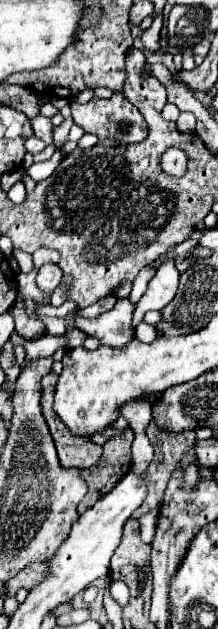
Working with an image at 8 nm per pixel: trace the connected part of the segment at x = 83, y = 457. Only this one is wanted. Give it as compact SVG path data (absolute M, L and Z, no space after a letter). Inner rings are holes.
M47 374L41 380L43 386L43 416L51 428L51 436L55 440L57 446L57 454L59 454L59 462L63 468L91 468L99 456L103 454L103 448L93 444L89 436L73 436L69 432L69 428L65 428L65 424L57 418L57 414L53 412L53 388L57 384L57 374Z

